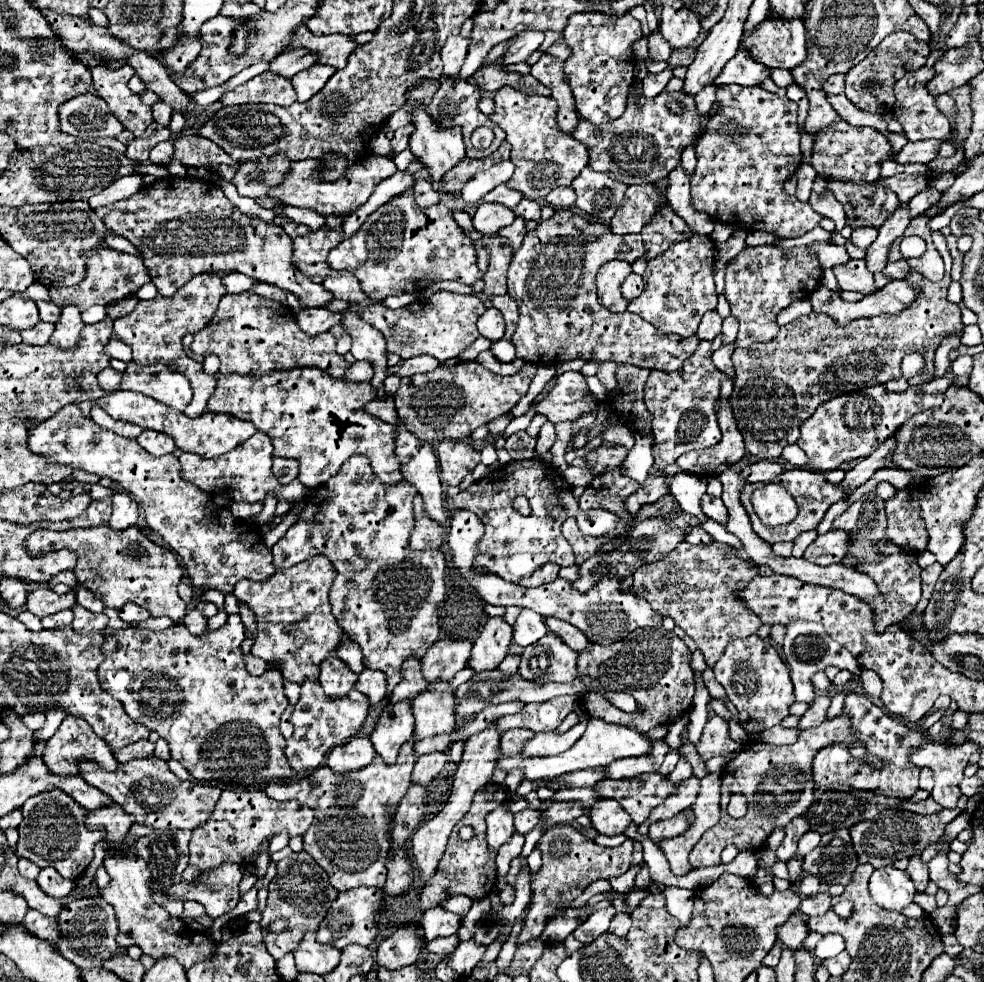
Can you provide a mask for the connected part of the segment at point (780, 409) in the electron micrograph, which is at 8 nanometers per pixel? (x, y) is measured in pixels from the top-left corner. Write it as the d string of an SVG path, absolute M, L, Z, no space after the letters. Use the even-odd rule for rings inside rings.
M935 231L932 241L945 264L944 278L940 282L930 282L911 269L906 278L920 284L922 292L918 300L900 314L880 314L838 326L830 316L816 316L816 312L810 312L808 316L782 326L778 338L770 344L734 350L732 362L736 376L730 404L744 444L752 456L760 460L780 458L784 446L798 442L800 428L796 426L812 416L820 404L844 392L900 378L900 364L906 354L918 352L926 362L926 372L908 378L908 384L920 384L934 378L934 350L942 338L950 332L962 332L964 326L960 322L960 306L946 300L946 290L952 281L952 257L946 239Z

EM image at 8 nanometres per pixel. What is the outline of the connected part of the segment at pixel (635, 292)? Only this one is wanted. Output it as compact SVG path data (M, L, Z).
M628 274L626 280L622 282L622 294L624 294L626 300L638 298L642 290L644 290L644 280L638 274Z

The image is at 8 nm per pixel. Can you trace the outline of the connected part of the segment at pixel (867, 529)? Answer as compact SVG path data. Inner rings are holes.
M868 492L864 494L860 500L856 500L844 514L840 514L832 528L840 528L846 530L852 536L852 544L850 550L846 554L846 558L842 560L844 566L852 566L854 560L858 562L872 562L878 558L876 554L876 544L878 540L882 540L886 536L886 514L884 514L884 500L876 494L876 492Z

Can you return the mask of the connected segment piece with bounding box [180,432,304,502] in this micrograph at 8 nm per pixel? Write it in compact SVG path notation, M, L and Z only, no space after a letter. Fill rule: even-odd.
M256 432L250 436L244 444L236 446L224 456L204 460L196 454L182 452L180 454L180 464L182 464L182 478L186 482L194 482L198 488L204 492L216 492L216 494L230 494L234 502L262 502L268 492L274 492L278 500L290 500L298 502L304 496L304 486L294 480L290 484L280 484L274 474L272 474L272 444L270 438L262 432Z

